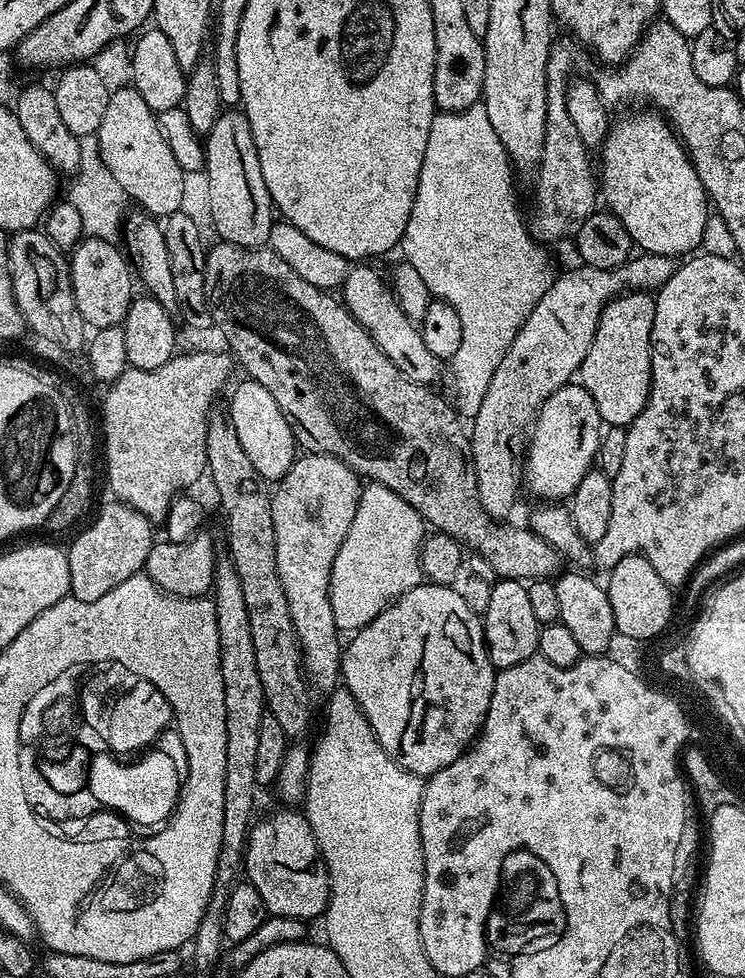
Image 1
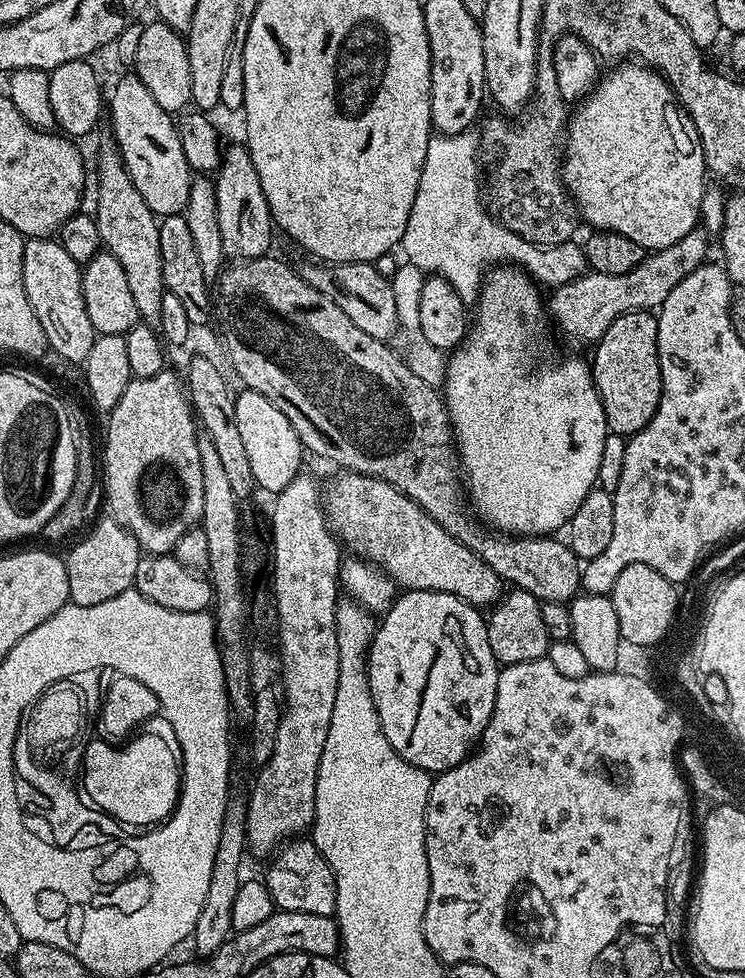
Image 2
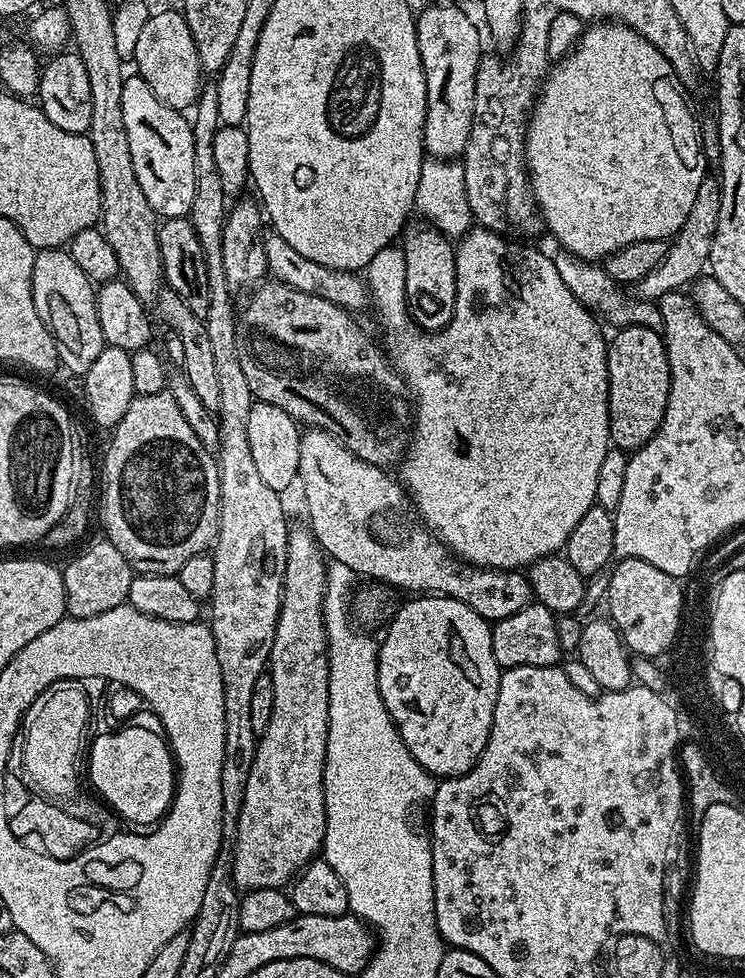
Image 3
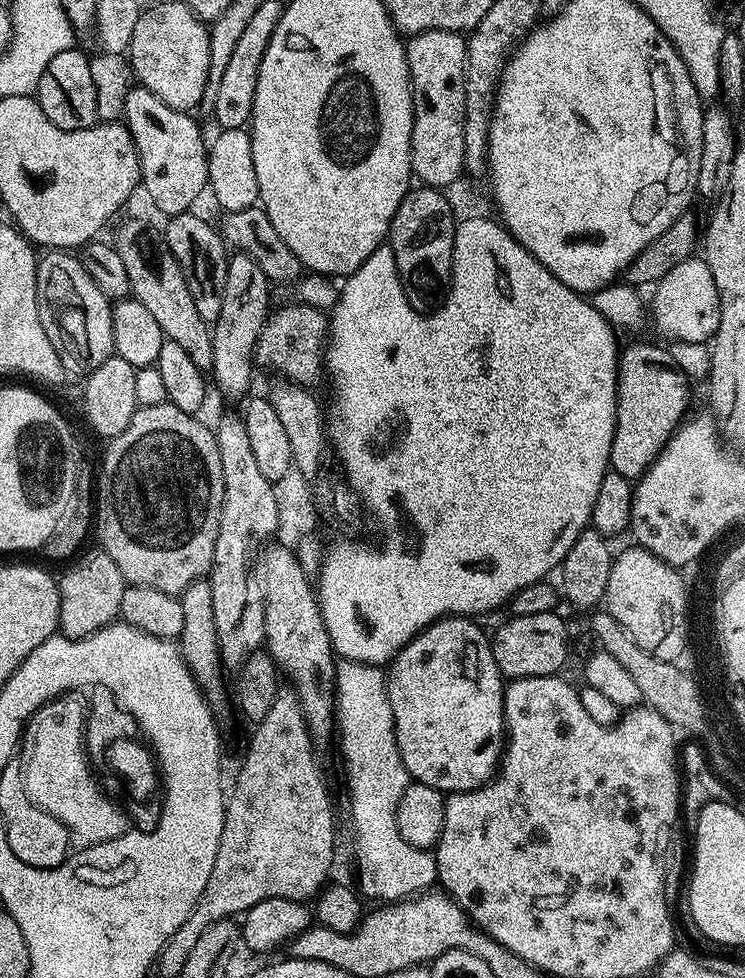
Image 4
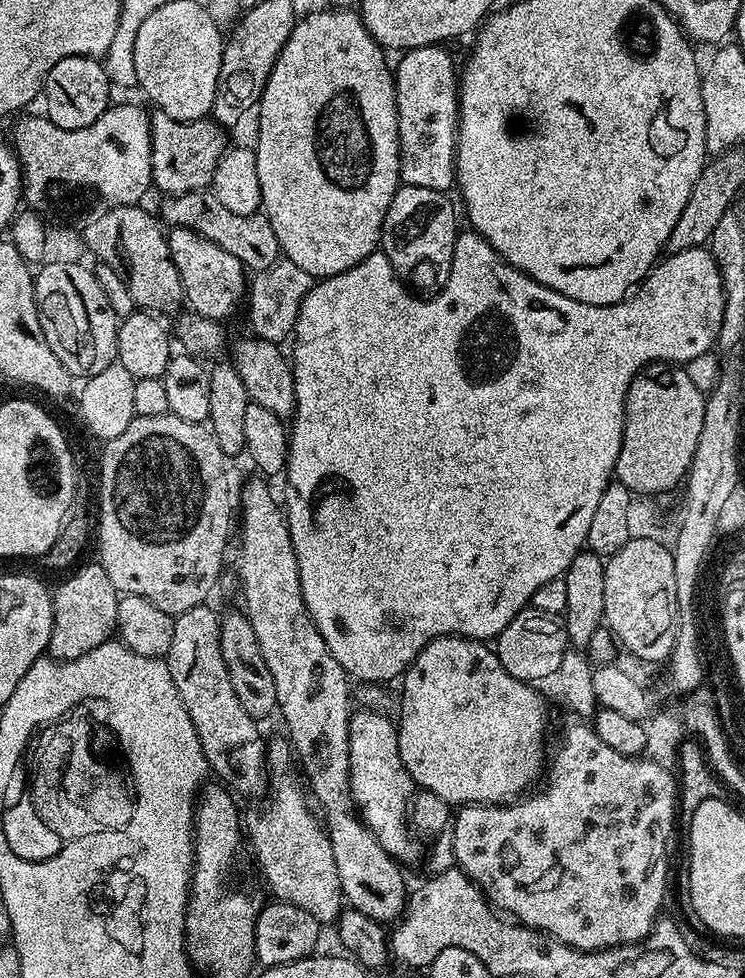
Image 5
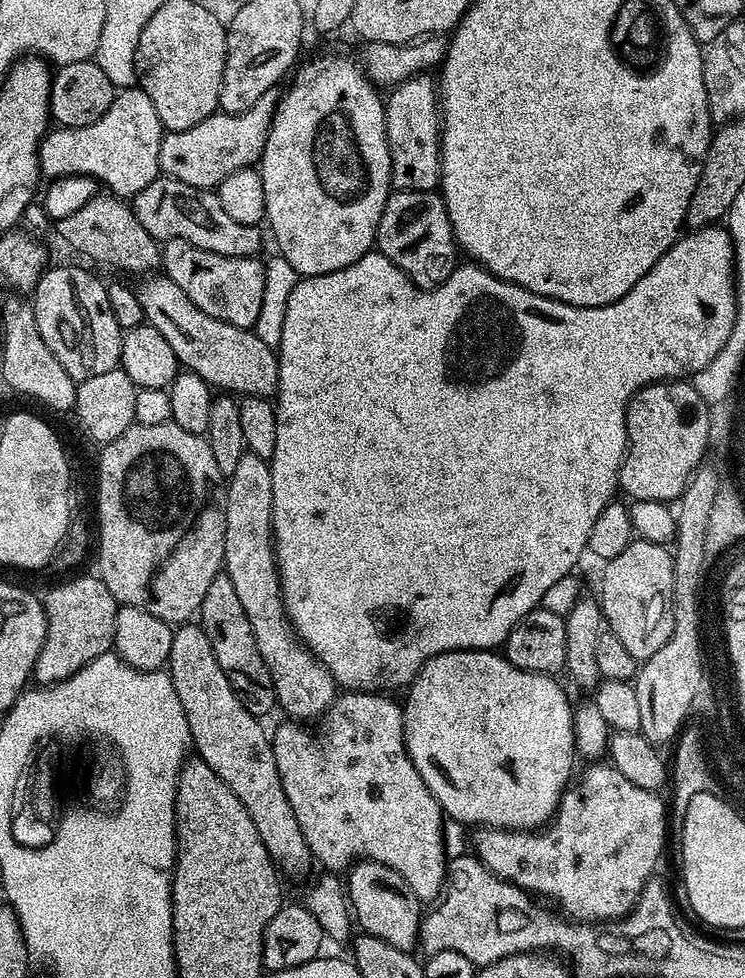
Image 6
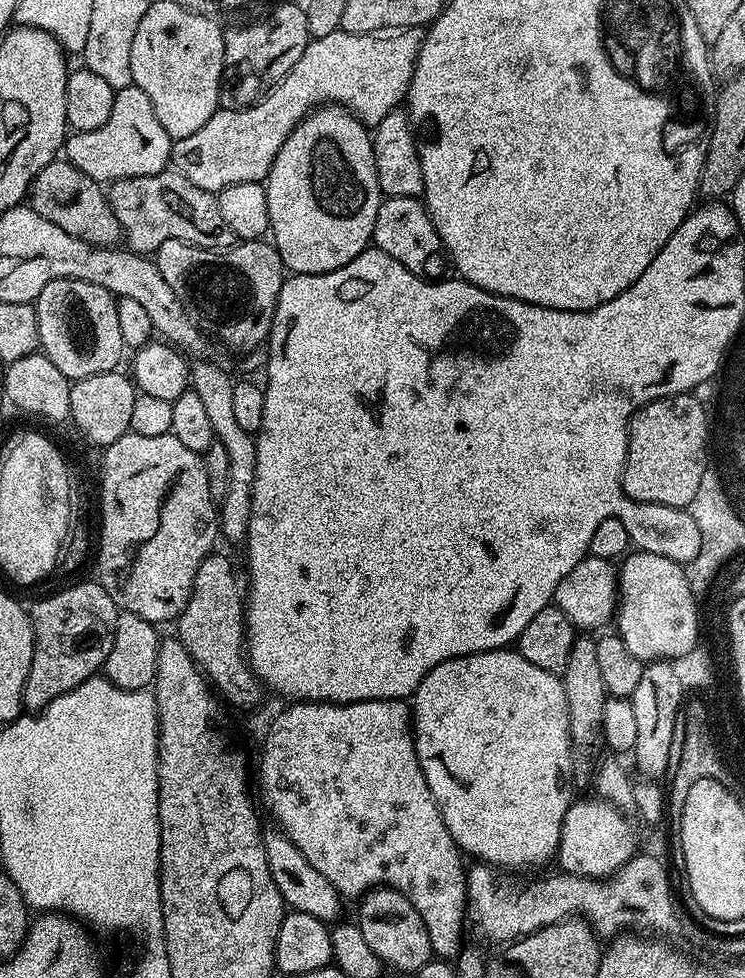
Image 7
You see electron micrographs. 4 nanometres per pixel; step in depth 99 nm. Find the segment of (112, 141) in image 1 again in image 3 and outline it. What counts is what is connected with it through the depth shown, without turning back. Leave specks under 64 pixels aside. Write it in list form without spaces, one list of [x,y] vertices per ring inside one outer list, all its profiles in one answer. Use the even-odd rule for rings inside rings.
[[[138,74],[125,75],[122,86],[122,123],[126,126],[126,139],[130,142],[130,162],[134,162],[134,175],[146,202],[156,212],[157,217],[187,217],[194,206],[194,134],[187,116],[179,108],[166,106],[150,90],[150,86]]]

